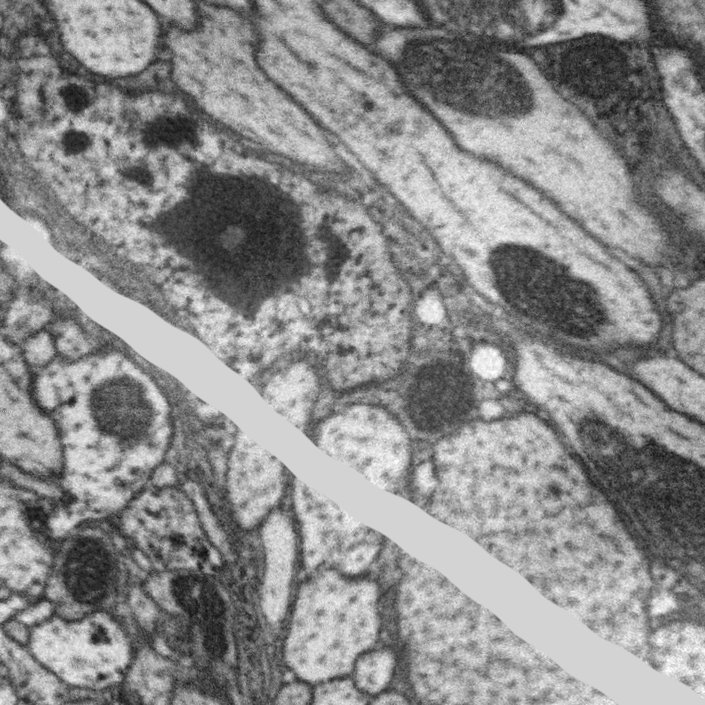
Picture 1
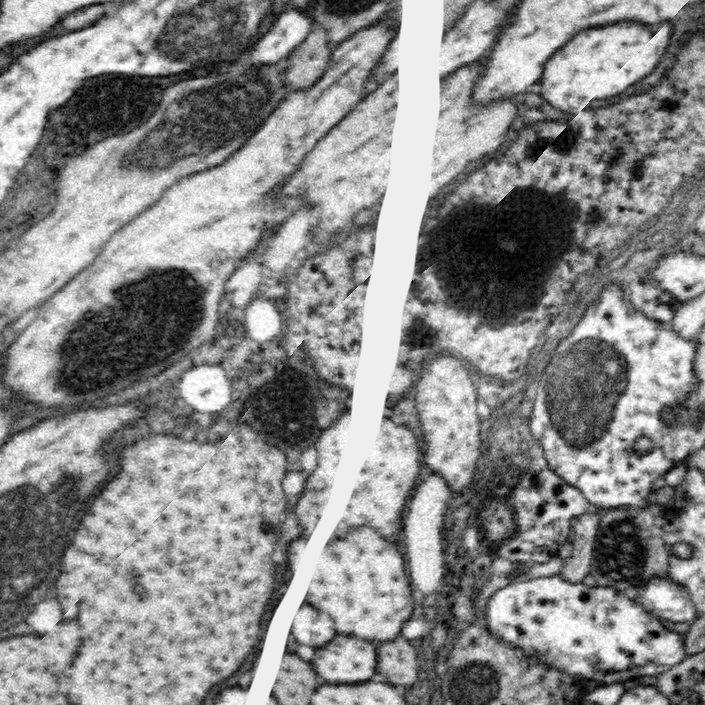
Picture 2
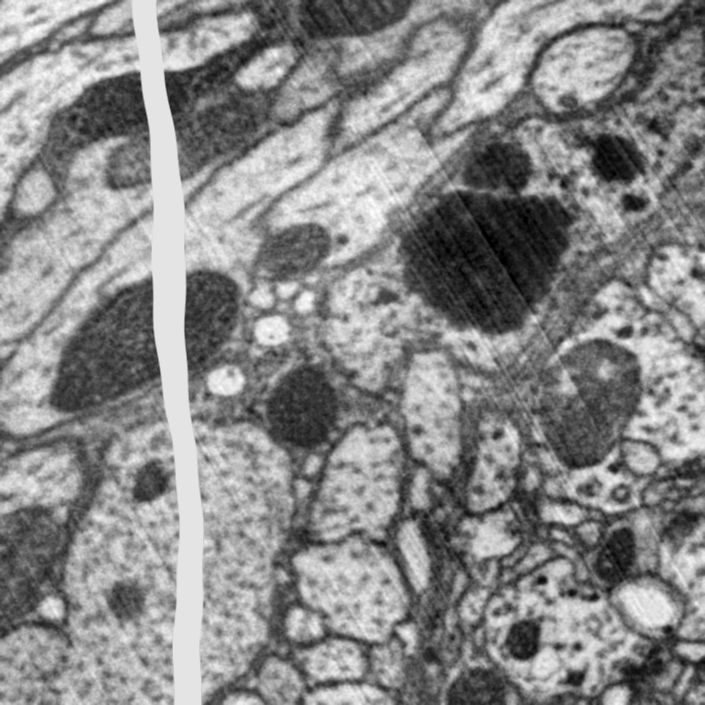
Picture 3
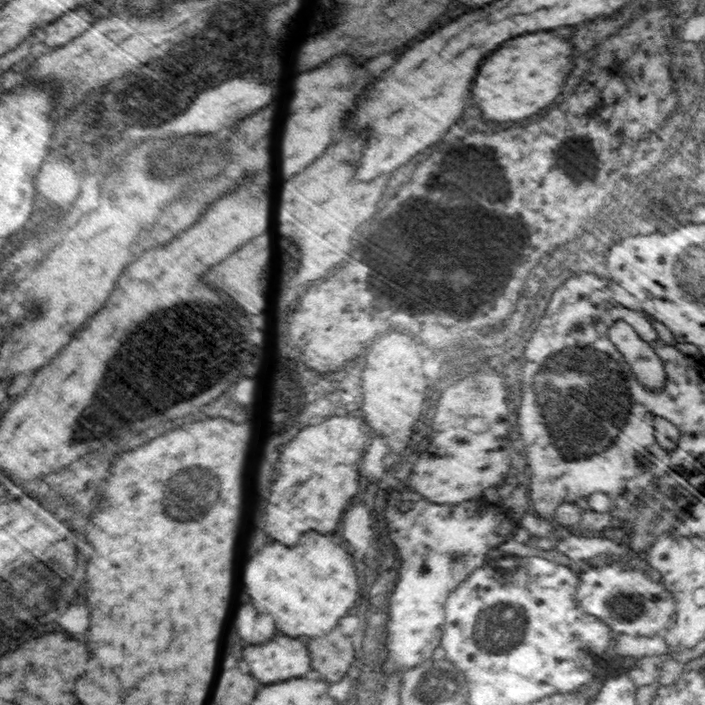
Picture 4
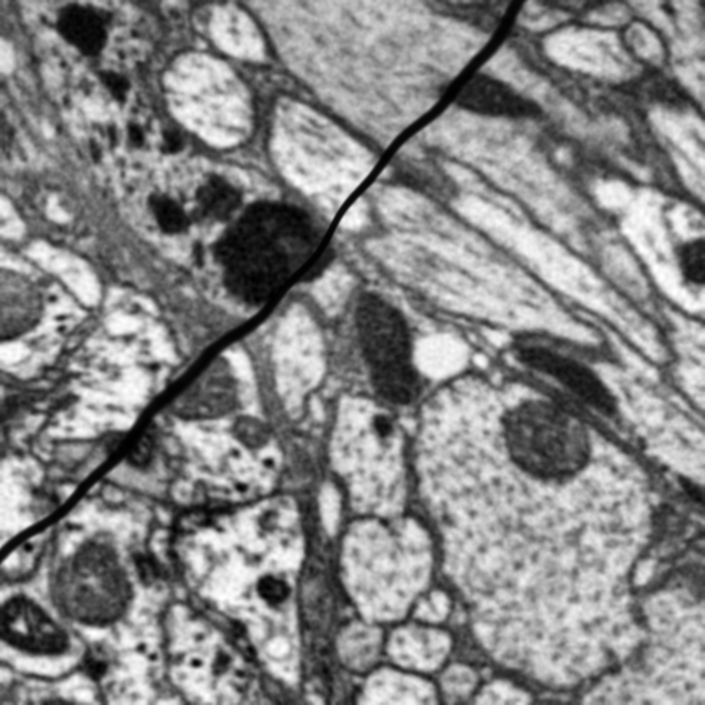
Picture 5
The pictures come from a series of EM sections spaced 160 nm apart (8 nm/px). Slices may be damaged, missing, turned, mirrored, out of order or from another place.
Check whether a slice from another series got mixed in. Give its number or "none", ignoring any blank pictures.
none

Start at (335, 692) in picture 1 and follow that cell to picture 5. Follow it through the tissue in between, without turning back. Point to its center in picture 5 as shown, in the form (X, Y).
(419, 649)

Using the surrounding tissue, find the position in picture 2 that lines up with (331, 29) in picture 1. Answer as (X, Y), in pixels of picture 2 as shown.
(349, 46)

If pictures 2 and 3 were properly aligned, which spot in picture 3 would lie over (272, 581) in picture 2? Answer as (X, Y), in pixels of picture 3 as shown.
(287, 590)

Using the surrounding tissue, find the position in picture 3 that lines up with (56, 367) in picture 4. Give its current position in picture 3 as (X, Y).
(10, 363)

